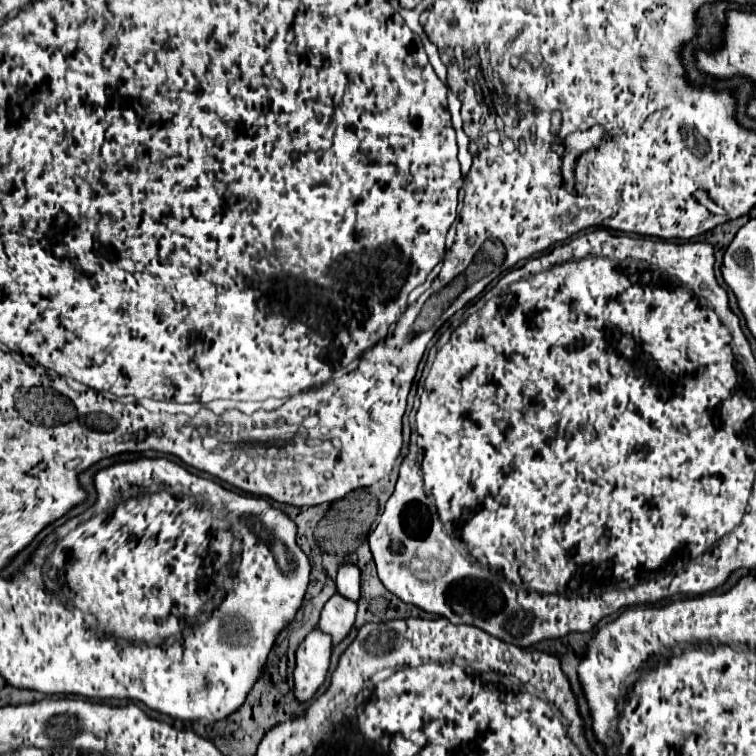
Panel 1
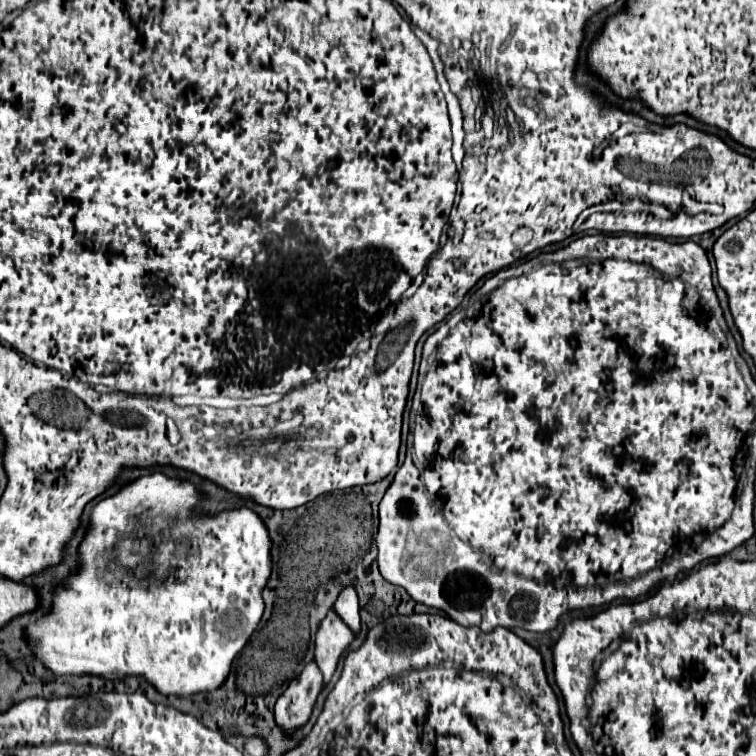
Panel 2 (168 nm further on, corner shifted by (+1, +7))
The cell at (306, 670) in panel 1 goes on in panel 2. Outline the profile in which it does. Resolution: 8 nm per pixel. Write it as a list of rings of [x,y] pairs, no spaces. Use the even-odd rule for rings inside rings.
[[[310,663],[300,677],[296,677],[288,689],[278,697],[274,705],[274,721],[286,733],[294,733],[304,727],[312,715],[316,697],[322,689],[322,675],[316,663]]]

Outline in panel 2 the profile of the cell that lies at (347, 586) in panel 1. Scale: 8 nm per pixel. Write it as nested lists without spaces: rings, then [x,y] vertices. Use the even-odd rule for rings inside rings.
[[[346,587],[336,605],[334,605],[334,611],[340,615],[340,619],[352,629],[354,635],[360,633],[360,613],[358,613],[358,597],[356,597],[356,591],[352,587]]]

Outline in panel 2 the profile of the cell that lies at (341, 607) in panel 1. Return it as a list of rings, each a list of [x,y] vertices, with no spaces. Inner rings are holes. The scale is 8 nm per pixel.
[[[330,611],[326,615],[326,619],[320,623],[320,629],[316,633],[316,665],[322,673],[322,685],[328,685],[340,657],[344,655],[344,651],[348,649],[348,645],[352,643],[354,635],[352,631],[342,623],[342,619]]]

